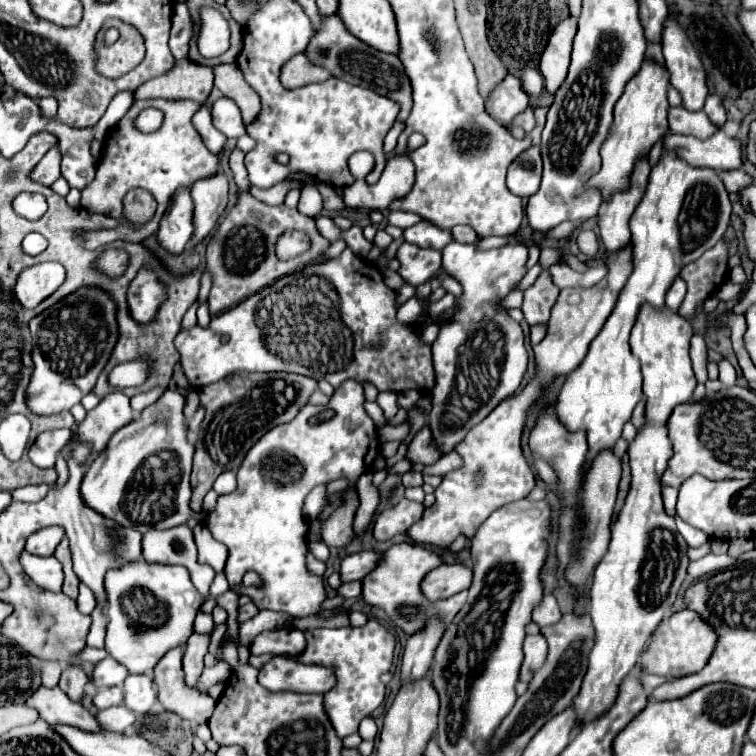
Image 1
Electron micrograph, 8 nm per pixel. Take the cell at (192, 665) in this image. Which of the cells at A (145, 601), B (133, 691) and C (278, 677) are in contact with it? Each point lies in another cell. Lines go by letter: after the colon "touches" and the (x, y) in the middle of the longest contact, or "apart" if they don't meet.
A: touches (187, 638)
B: apart
C: apart

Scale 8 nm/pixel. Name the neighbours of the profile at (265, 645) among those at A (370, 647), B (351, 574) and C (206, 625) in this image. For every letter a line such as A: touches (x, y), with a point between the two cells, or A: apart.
A: touches (304, 647)
B: apart
C: apart

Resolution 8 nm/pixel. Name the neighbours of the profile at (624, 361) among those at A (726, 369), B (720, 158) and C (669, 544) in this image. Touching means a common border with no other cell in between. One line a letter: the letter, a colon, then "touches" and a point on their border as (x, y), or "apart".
A: apart
B: touches (689, 163)
C: touches (640, 370)

